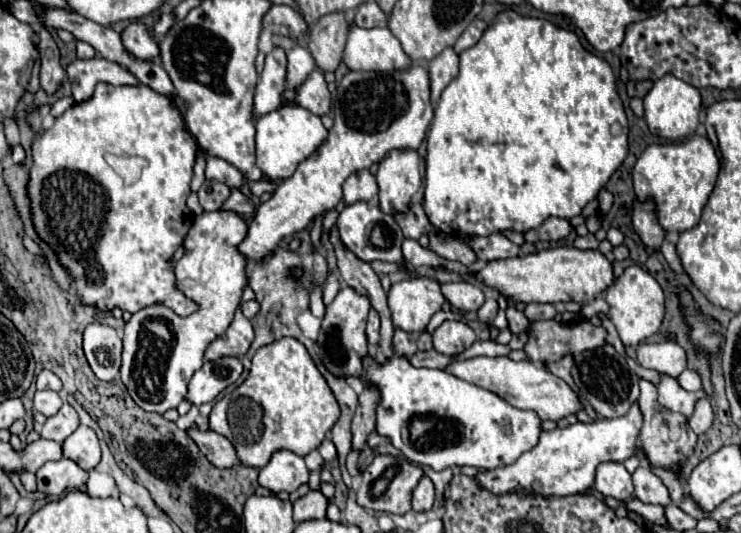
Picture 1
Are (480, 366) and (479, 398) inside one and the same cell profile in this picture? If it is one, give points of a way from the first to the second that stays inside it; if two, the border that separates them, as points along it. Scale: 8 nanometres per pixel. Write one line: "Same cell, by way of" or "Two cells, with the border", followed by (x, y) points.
Two cells, with the border (453, 374), (455, 377), (463, 379), (463, 381), (474, 383), (483, 389), (487, 389), (487, 391), (493, 391), (493, 393), (505, 399), (507, 403)

